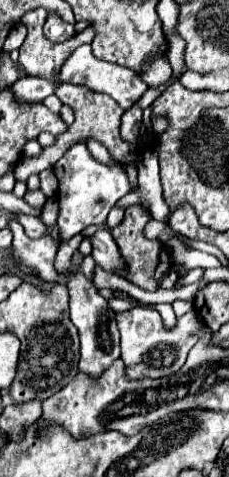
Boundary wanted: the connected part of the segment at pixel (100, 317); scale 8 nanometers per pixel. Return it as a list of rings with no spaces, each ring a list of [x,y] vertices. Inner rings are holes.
[[[81,235],[71,237],[71,241],[59,243],[57,255],[55,255],[55,269],[57,273],[63,273],[67,277],[67,291],[69,291],[69,307],[71,307],[71,321],[79,329],[81,339],[81,359],[79,359],[79,371],[89,373],[93,377],[101,375],[105,367],[109,367],[115,359],[119,359],[119,329],[115,321],[115,311],[109,307],[107,299],[97,291],[93,281],[89,277],[83,277],[79,271],[71,271],[71,257],[77,251],[81,243]]]

